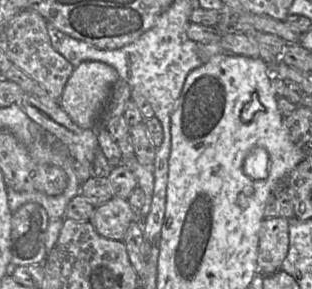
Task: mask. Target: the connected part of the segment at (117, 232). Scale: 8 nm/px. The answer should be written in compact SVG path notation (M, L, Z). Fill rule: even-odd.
M112 198L94 209L89 221L102 237L123 241L130 224L135 220L137 213L127 200Z

